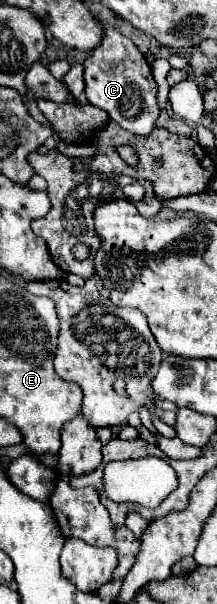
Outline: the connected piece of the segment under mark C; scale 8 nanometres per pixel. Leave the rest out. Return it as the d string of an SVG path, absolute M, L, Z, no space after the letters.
M102 23L104 37L100 45L90 51L84 61L84 79L86 79L86 99L90 105L108 113L108 117L134 135L148 135L160 115L156 101L156 81L146 57L138 47L118 33L112 25Z

